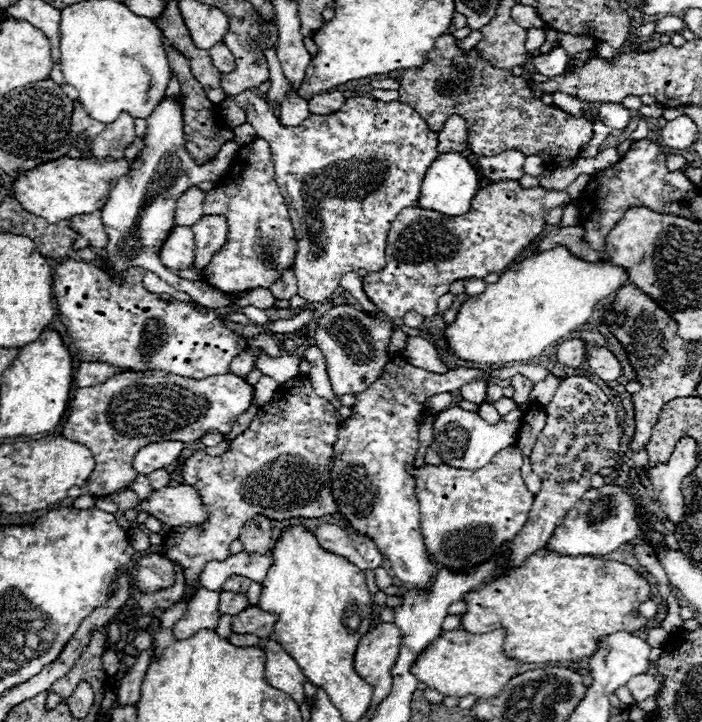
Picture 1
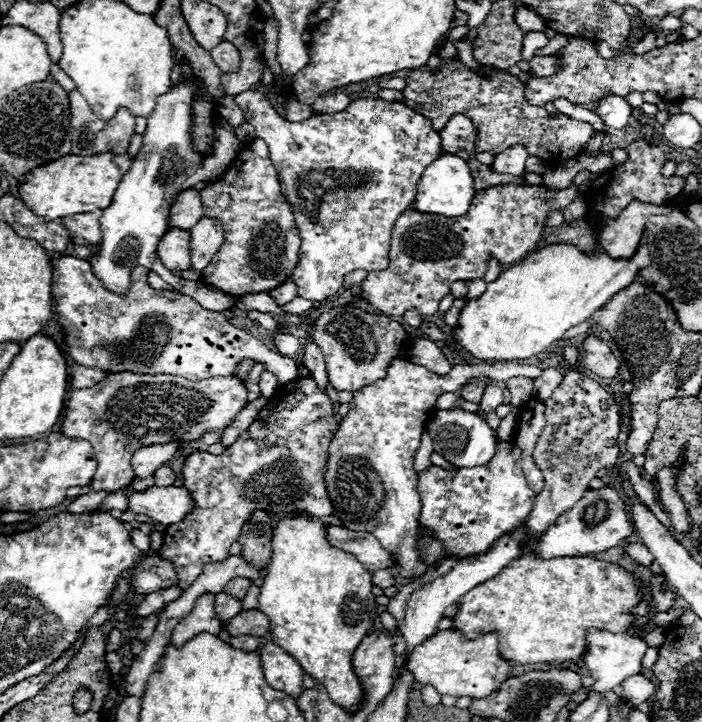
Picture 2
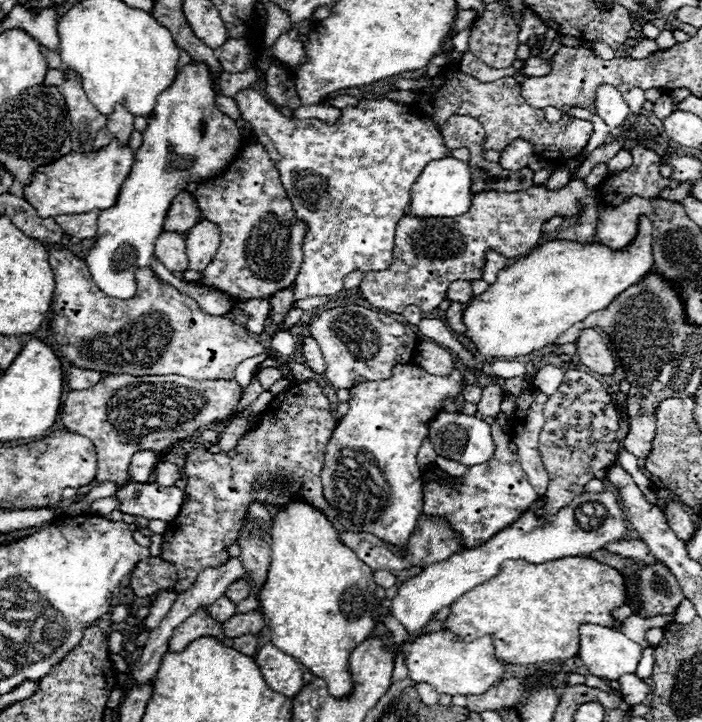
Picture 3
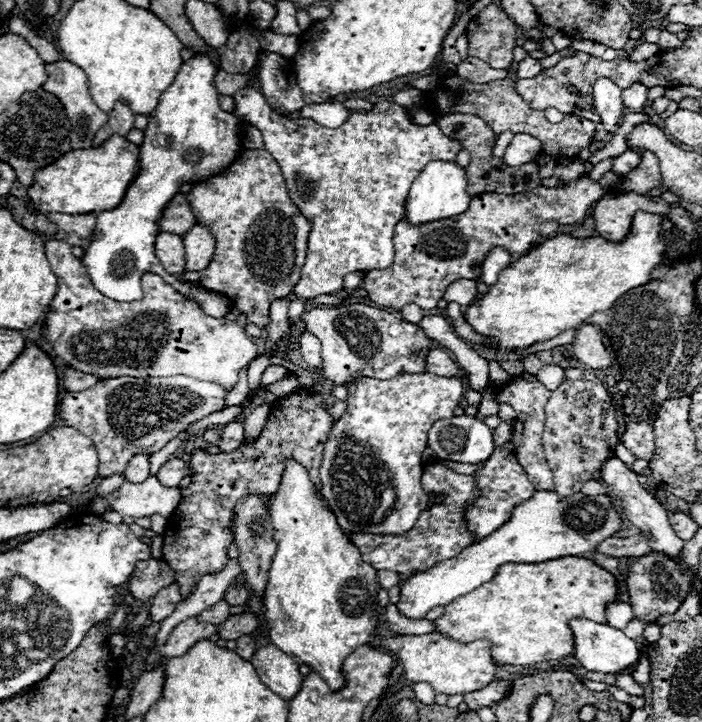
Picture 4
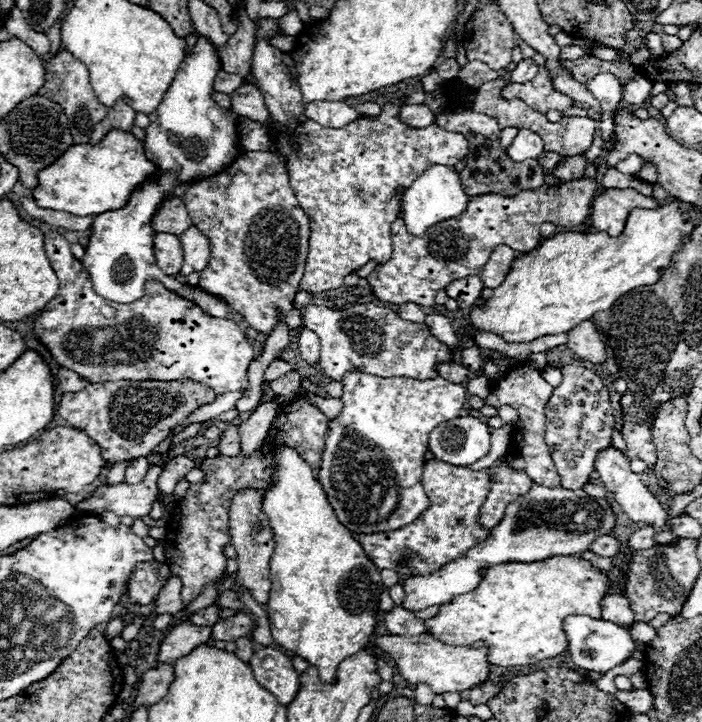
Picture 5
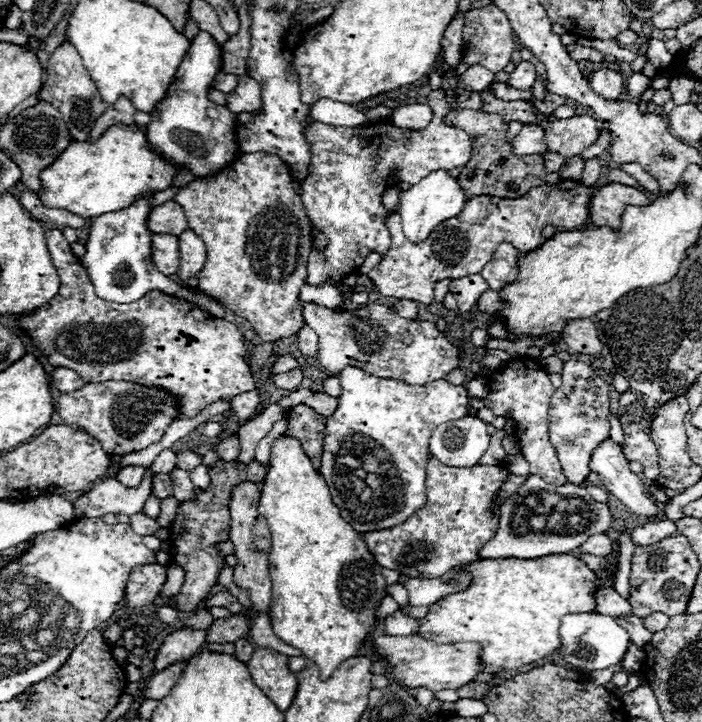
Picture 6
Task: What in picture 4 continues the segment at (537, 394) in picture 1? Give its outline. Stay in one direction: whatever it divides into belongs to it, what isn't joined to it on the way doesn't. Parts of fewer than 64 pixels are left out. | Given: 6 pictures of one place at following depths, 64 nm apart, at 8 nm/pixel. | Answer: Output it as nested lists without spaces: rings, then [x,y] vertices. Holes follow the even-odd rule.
[[[542,366],[540,372],[536,374],[536,378],[550,390],[554,392],[558,388],[558,384],[562,382],[562,368],[556,366]]]

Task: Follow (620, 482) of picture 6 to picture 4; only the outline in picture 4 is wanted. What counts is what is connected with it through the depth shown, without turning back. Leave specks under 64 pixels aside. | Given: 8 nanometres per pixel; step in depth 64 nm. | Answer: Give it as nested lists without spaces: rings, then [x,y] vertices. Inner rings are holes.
[[[612,456],[612,460],[606,460],[604,462],[604,468],[600,468],[600,476],[604,480],[606,486],[610,486],[614,498],[618,500],[618,504],[622,506],[622,512],[626,514],[626,518],[636,526],[640,528],[640,532],[648,538],[648,544],[652,548],[652,552],[662,552],[666,556],[670,556],[672,560],[678,560],[680,554],[682,554],[682,546],[684,542],[674,534],[670,522],[668,522],[668,512],[662,508],[662,504],[652,496],[648,494],[636,480],[636,474],[624,464],[620,462],[616,456]]]

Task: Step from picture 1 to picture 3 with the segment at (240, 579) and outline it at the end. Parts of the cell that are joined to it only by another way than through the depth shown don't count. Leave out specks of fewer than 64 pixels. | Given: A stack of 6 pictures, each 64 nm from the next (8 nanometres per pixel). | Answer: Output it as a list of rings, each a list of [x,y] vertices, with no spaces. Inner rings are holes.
[[[236,580],[236,582],[232,582],[228,588],[226,588],[226,596],[232,600],[232,602],[242,602],[244,598],[248,598],[248,594],[250,594],[250,590],[252,590],[252,586],[250,586],[250,582],[246,582],[246,580]]]

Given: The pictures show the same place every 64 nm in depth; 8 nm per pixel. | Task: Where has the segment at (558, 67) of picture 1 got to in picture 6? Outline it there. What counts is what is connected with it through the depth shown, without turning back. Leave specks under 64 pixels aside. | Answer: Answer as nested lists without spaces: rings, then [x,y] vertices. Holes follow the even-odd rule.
[[[520,62],[516,64],[516,70],[510,74],[510,80],[508,80],[508,86],[514,86],[514,88],[520,88],[520,90],[526,90],[534,84],[536,80],[536,68],[532,62]]]

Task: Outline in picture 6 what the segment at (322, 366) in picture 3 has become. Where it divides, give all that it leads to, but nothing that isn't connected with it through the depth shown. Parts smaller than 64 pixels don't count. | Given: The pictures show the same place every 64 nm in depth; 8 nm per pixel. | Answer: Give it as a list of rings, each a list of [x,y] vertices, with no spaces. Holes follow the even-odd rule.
[[[302,326],[302,330],[298,332],[298,348],[306,358],[312,358],[318,354],[318,336],[312,328]]]

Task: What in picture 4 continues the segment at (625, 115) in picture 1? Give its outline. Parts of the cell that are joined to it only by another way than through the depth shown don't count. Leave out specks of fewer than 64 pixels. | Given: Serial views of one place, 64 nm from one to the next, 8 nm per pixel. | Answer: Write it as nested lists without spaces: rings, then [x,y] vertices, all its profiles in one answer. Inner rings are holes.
[[[600,78],[594,84],[594,110],[600,116],[601,123],[604,124],[606,130],[613,129],[622,122],[624,116],[624,102],[620,96],[620,88],[608,80],[608,78]]]

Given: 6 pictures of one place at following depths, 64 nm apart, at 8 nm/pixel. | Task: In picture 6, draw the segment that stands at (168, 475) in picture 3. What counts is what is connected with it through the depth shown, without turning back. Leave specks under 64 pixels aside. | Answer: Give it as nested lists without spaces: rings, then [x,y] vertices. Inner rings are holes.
[[[190,450],[180,452],[178,460],[176,460],[176,468],[180,468],[180,470],[192,470],[200,464],[202,464],[202,458],[196,452],[190,452]],[[160,474],[154,480],[154,494],[158,498],[168,498],[168,488],[172,488],[172,478],[168,474]]]

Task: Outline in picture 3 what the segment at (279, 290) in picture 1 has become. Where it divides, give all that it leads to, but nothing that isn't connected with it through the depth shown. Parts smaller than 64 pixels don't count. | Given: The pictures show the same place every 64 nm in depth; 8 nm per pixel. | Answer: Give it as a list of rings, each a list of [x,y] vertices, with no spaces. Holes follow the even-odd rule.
[[[290,286],[290,288],[284,288],[284,290],[280,290],[280,292],[276,292],[276,294],[270,298],[270,304],[272,304],[270,326],[276,328],[276,326],[284,320],[284,316],[288,314],[292,302],[294,302],[294,288],[292,288],[292,286]]]

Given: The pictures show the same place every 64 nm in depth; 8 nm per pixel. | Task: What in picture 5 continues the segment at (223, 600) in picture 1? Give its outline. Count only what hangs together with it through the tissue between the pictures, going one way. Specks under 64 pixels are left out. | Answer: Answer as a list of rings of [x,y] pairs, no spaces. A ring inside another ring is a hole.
[[[212,606],[212,608],[206,608],[202,612],[198,612],[194,618],[190,618],[194,624],[198,626],[214,626],[216,620],[220,620],[220,606]]]

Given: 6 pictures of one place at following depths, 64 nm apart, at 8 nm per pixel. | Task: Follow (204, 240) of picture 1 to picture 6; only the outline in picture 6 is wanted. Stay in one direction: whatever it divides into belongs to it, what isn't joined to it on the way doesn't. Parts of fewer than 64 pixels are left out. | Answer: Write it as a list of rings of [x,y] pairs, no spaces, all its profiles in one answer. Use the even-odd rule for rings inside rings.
[[[188,228],[184,236],[178,236],[178,246],[180,246],[180,268],[176,276],[180,280],[188,280],[190,276],[198,274],[204,268],[206,244],[194,230]]]

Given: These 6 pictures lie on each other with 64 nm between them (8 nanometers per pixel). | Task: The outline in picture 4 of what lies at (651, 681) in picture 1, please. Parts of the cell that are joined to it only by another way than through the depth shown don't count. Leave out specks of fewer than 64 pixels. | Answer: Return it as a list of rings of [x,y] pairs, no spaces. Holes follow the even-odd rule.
[[[616,676],[616,686],[628,692],[630,696],[644,696],[644,688],[632,676]]]

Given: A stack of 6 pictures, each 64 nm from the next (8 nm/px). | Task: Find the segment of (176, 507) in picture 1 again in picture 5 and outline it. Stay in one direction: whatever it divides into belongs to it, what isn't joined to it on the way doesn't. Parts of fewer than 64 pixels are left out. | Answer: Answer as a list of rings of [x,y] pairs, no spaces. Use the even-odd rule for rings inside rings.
[[[166,454],[162,466],[150,466],[148,476],[146,476],[140,484],[126,484],[126,482],[122,482],[122,484],[114,484],[114,486],[100,486],[88,500],[80,502],[80,504],[76,506],[76,510],[78,510],[80,514],[86,514],[86,516],[90,516],[90,514],[92,514],[92,516],[98,516],[98,514],[102,514],[102,512],[114,512],[114,514],[118,514],[118,516],[132,516],[132,518],[148,516],[154,502],[160,502],[162,508],[172,510],[172,506],[178,502],[178,498],[176,498],[174,494],[162,496],[160,490],[158,490],[158,476],[160,476],[162,468],[164,468],[168,462],[170,462],[170,456]]]

